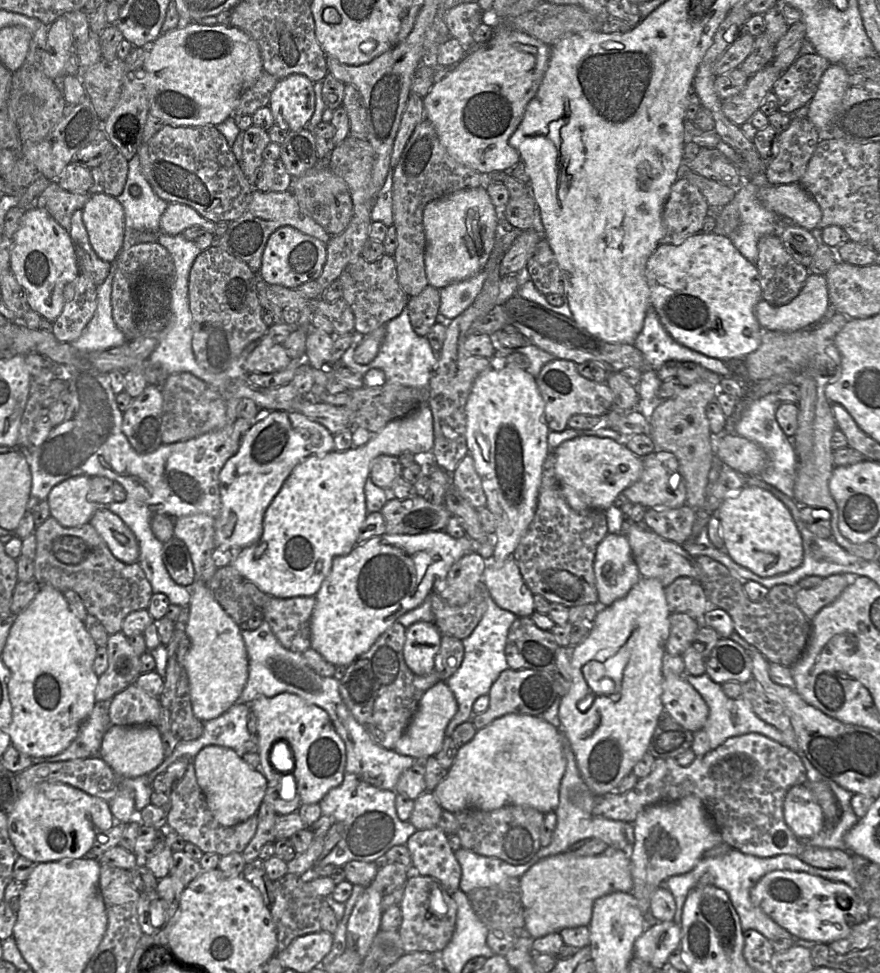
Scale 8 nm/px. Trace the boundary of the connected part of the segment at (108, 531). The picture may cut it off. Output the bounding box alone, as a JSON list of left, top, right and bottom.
[90,506,139,563]

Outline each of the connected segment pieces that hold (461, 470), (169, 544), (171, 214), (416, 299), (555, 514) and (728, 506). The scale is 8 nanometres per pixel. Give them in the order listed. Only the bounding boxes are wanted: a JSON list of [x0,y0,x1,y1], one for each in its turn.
[[451,455,487,509],[162,535,195,587],[160,203,216,236],[407,285,440,337],[511,452,608,608],[716,486,804,577]]

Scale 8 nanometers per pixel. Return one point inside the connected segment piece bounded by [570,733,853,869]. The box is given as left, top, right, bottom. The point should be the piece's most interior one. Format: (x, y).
(743, 782)

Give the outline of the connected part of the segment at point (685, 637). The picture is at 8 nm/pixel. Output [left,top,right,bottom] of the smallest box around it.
[666,613,699,656]

